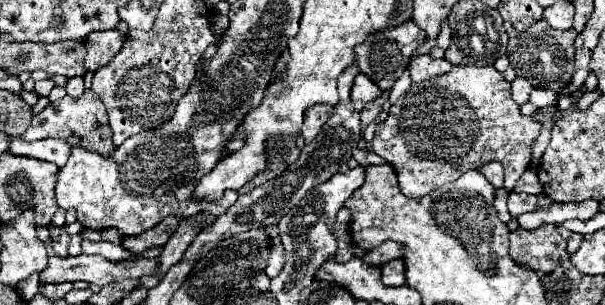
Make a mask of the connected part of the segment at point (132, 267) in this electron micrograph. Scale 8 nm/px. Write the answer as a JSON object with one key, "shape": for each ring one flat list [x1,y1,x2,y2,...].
{"shape":[[52,244,45,245,49,257,48,268,40,274,42,282,44,284,58,284,58,282,76,282,76,280,84,280,84,282,90,282,90,284,98,284,98,286,106,286,110,282,120,282,120,280,126,280,126,278,140,278,140,276,156,276,158,270,160,270,160,260,158,258,152,258,152,260,126,260,126,262,108,262,106,258,102,256,68,256,68,258,60,258,53,252]]}

